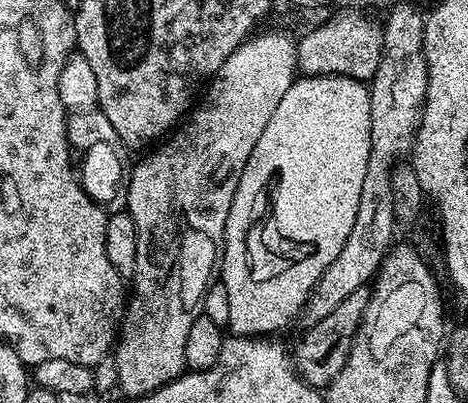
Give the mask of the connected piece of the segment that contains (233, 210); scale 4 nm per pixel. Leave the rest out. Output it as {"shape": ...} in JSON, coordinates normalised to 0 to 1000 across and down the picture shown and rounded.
{"shape":[[[654,189],[624,201],[620,223],[594,253],[594,273],[585,273],[585,293],[568,323],[560,323],[560,342],[534,372],[534,392],[526,402],[526,422],[517,422],[517,442],[509,452],[509,471],[500,471],[500,501],[491,501],[491,531],[479,563],[479,603],[474,608],[474,700],[483,710],[483,732],[491,739],[491,799],[487,814],[498,834],[562,836],[566,829],[590,829],[596,814],[630,797],[650,772],[650,752],[675,712],[679,690],[722,640],[731,610],[739,610],[739,591],[756,561],[756,541],[765,531],[765,491],[774,491],[774,442],[782,442],[782,402],[791,392],[791,243],[786,218],[767,199],[750,199],[737,189]]]}

